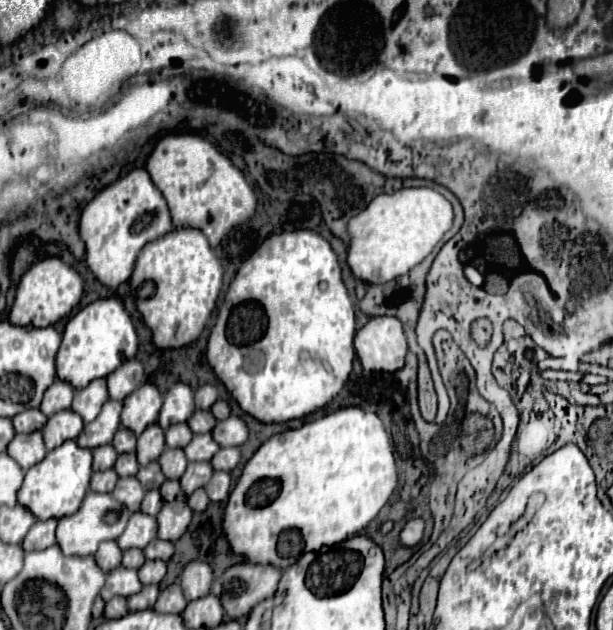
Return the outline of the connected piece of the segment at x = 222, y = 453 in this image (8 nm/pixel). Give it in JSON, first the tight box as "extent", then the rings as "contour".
{"extent":[210,448,240,470],"contour":[[[220,448],[216,456],[210,460],[214,470],[234,470],[240,462],[240,450],[238,448]]]}

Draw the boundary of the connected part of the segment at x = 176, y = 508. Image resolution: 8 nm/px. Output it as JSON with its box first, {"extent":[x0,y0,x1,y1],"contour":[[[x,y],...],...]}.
{"extent":[158,492,192,542],"contour":[[[180,492],[174,502],[166,502],[158,514],[158,538],[176,542],[188,528],[192,510],[186,504],[186,494]]]}

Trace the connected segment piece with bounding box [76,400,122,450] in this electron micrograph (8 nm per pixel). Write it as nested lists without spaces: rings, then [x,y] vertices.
[[[108,400],[102,412],[98,414],[98,418],[90,424],[84,424],[84,430],[76,442],[82,448],[90,448],[90,450],[110,444],[110,440],[114,438],[114,432],[120,428],[120,410],[122,410],[122,402]]]

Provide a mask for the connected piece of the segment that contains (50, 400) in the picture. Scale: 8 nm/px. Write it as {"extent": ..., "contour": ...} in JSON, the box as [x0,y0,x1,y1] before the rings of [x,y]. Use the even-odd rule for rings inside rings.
{"extent":[40,380,74,416],"contour":[[[54,380],[54,384],[44,394],[40,410],[46,416],[52,416],[52,414],[56,414],[60,410],[70,408],[72,398],[74,398],[74,388],[70,384],[66,384],[66,382],[62,382],[62,380]]]}

